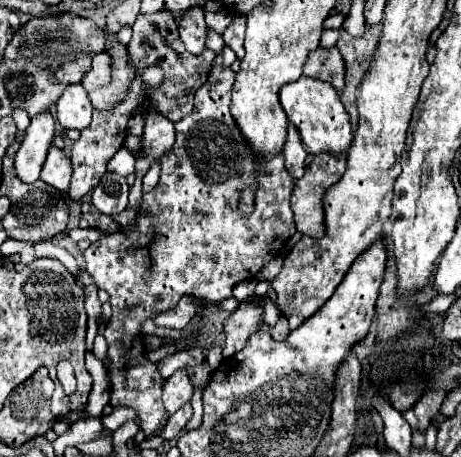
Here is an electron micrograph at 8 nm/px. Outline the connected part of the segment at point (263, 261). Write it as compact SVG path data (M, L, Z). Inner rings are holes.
M229 67L211 69L207 83L195 95L193 113L175 123L175 145L159 159L161 179L155 189L143 195L135 227L123 227L123 233L103 235L83 253L87 261L87 273L95 279L95 285L99 289L105 289L111 295L109 301L113 307L113 315L105 329L105 339L109 345L107 371L113 385L111 405L133 407L137 411L137 423L147 437L159 427L165 415L165 407L161 397L163 383L157 375L157 365L147 359L145 347L139 337L143 321L153 319L159 311L175 307L177 301L186 294L205 299L212 304L227 299L237 283L257 277L257 273L279 253L283 243L289 239L289 233L293 235L297 231L289 205L295 179L285 171L283 153L267 163L259 163L253 149L245 143L241 131L237 131L237 123L229 111L233 81L235 73ZM249 183L257 185L255 209L251 215L241 215L239 199L243 187Z

